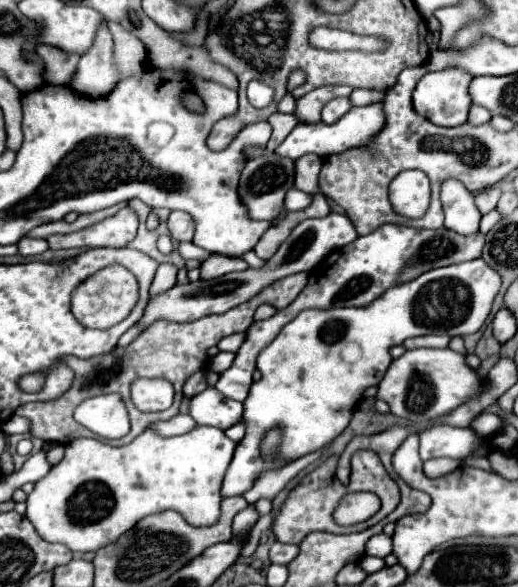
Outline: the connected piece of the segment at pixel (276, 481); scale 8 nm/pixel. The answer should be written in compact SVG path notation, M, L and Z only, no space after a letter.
M326 448L316 450L316 452L312 452L312 454L306 454L306 456L298 458L298 460L294 460L294 462L286 464L284 468L262 472L262 474L254 480L252 488L244 492L244 498L246 498L250 504L254 504L254 502L260 500L260 498L274 498L302 468L306 468L308 464L312 464L314 460L318 460L318 458L324 454L324 450L326 450Z

